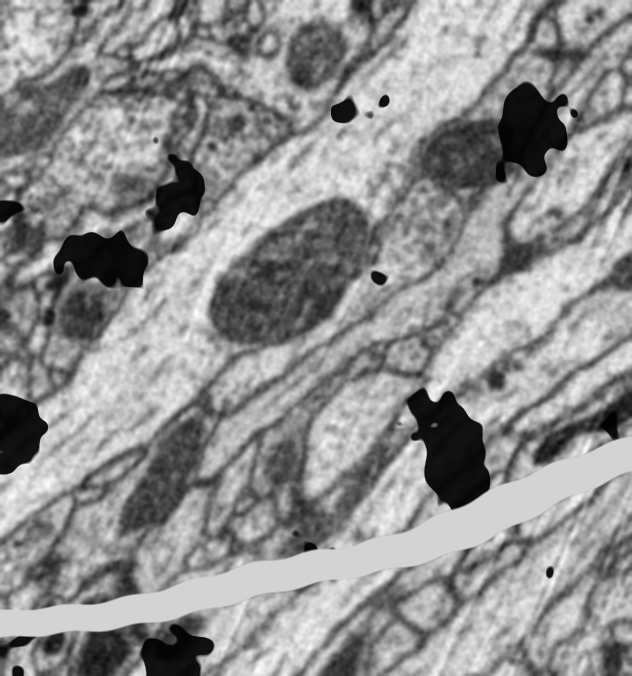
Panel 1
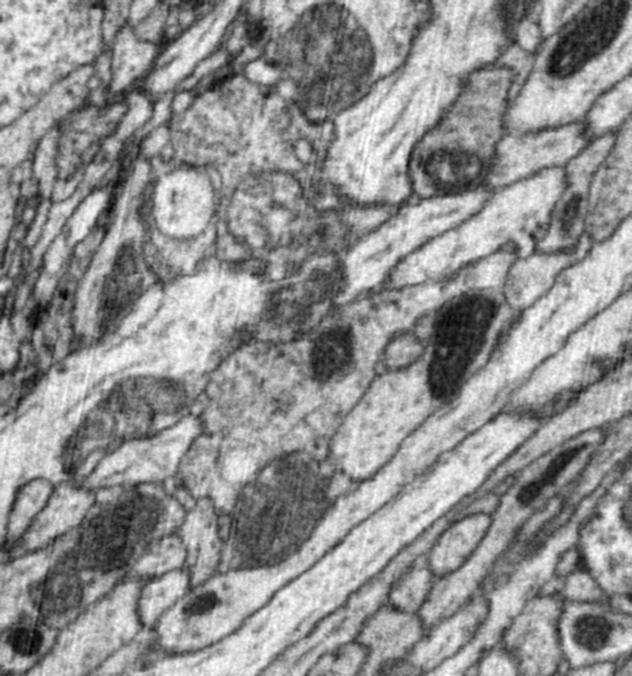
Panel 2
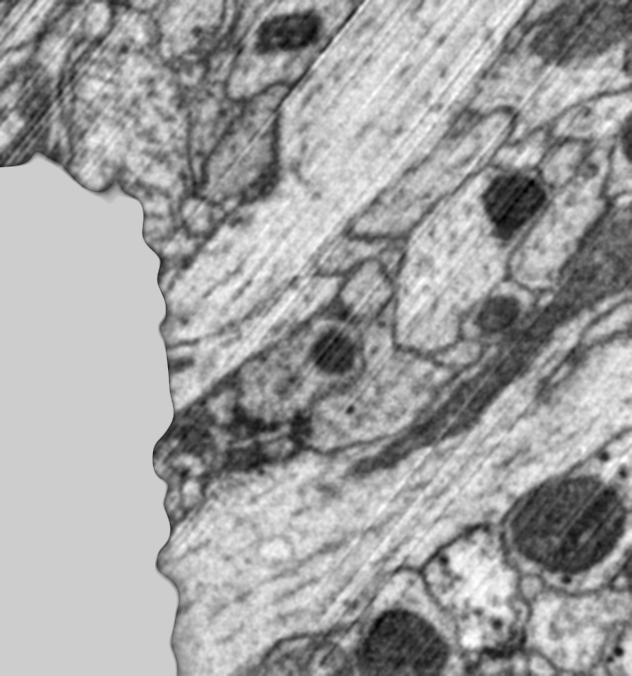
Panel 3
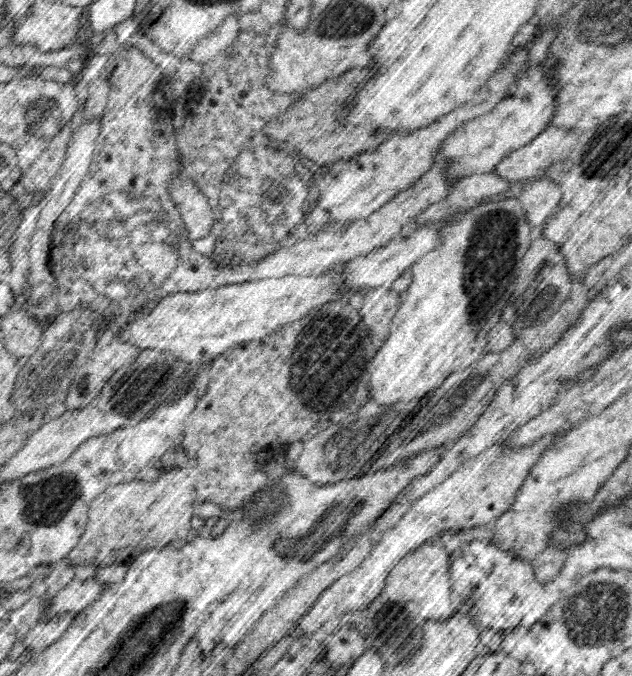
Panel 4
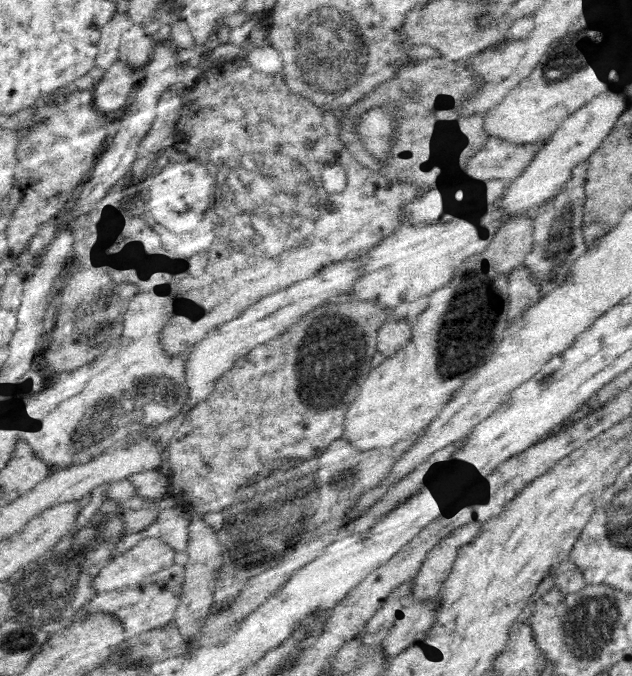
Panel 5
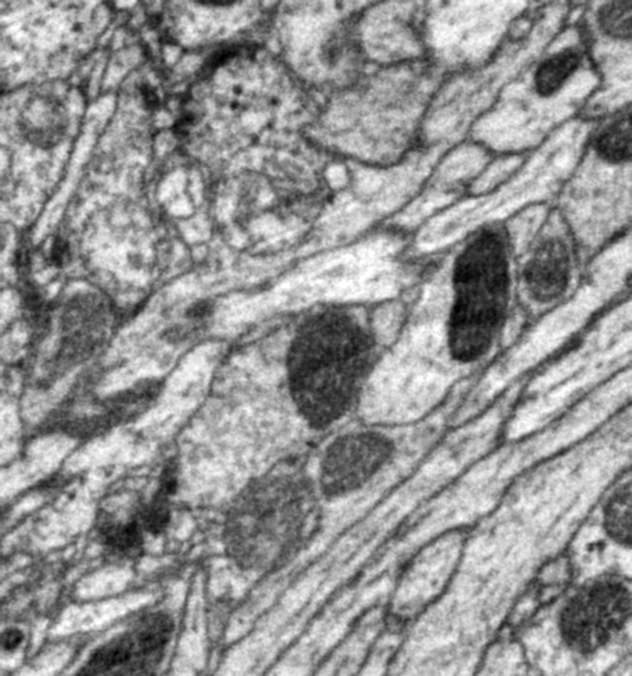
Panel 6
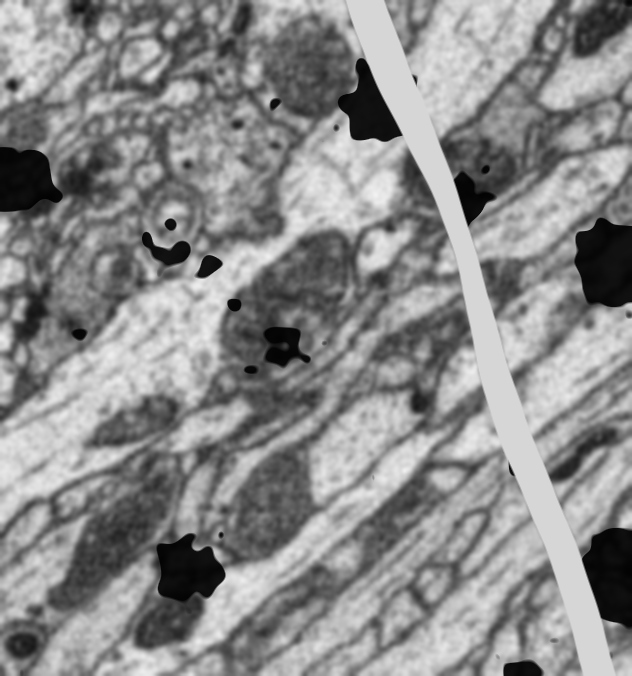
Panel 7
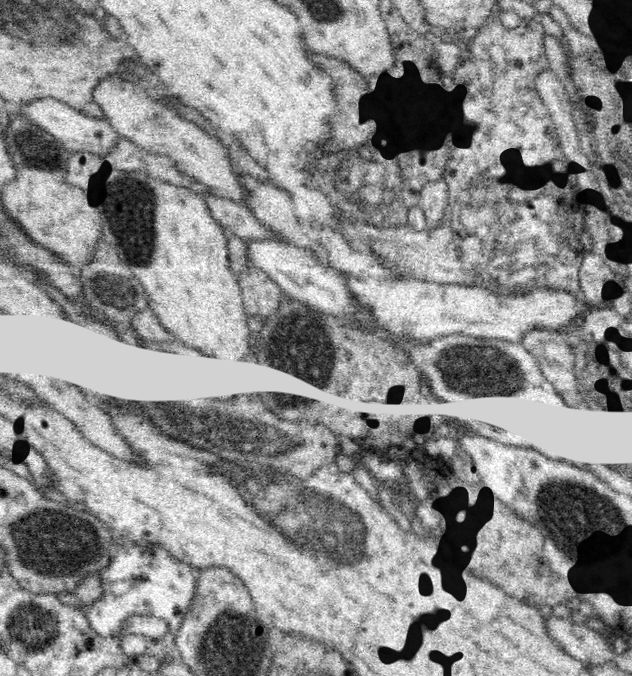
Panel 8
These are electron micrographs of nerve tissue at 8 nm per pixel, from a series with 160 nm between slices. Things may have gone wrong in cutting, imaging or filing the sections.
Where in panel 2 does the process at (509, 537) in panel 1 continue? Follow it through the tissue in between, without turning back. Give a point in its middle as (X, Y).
(453, 548)

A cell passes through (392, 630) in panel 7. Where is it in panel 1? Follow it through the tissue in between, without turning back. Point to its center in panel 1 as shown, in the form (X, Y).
(423, 612)

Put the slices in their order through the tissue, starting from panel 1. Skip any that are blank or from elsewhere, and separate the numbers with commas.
1, 7, 2, 5, 6, 4, 8, 3

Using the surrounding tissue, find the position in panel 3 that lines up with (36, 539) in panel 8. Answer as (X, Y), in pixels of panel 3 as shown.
(592, 519)

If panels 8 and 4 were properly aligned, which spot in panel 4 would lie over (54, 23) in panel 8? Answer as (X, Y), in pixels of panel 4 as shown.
(578, 31)

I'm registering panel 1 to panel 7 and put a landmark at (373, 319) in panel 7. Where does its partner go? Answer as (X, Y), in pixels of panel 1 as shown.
(379, 293)

